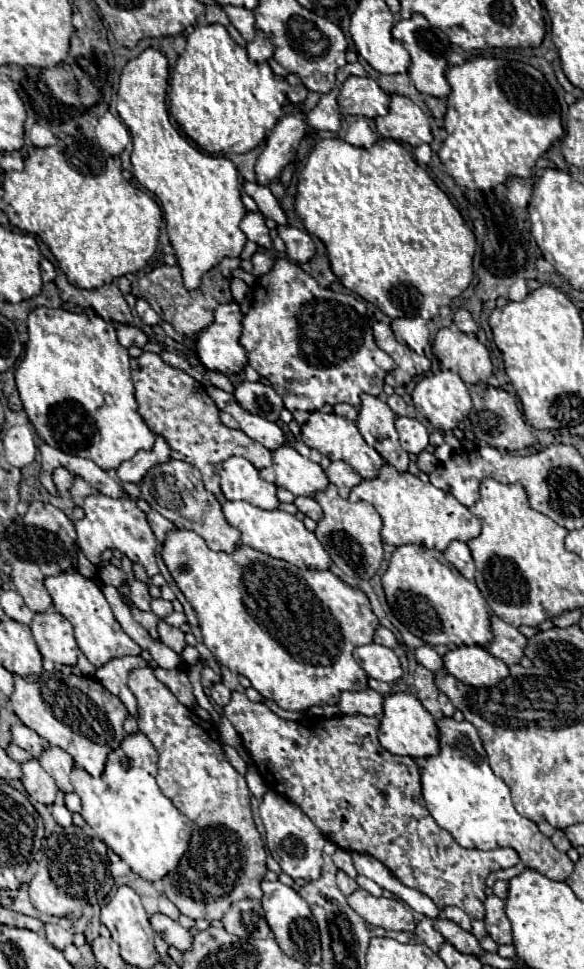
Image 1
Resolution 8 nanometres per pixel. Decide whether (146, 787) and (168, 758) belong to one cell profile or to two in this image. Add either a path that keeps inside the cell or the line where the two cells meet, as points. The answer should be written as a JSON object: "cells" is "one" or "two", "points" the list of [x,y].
{"cells":"two","points":[[138,732],[146,735],[158,751],[158,773],[156,776],[158,786],[173,802],[173,805],[185,817],[188,817],[190,821]]}

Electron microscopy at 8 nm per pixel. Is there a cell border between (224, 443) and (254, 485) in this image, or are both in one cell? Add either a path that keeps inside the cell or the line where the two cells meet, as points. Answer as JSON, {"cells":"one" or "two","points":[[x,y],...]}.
{"cells":"two","points":[[223,499],[224,495],[221,491],[219,471],[221,470],[221,465],[229,457],[244,457],[259,470]]}

